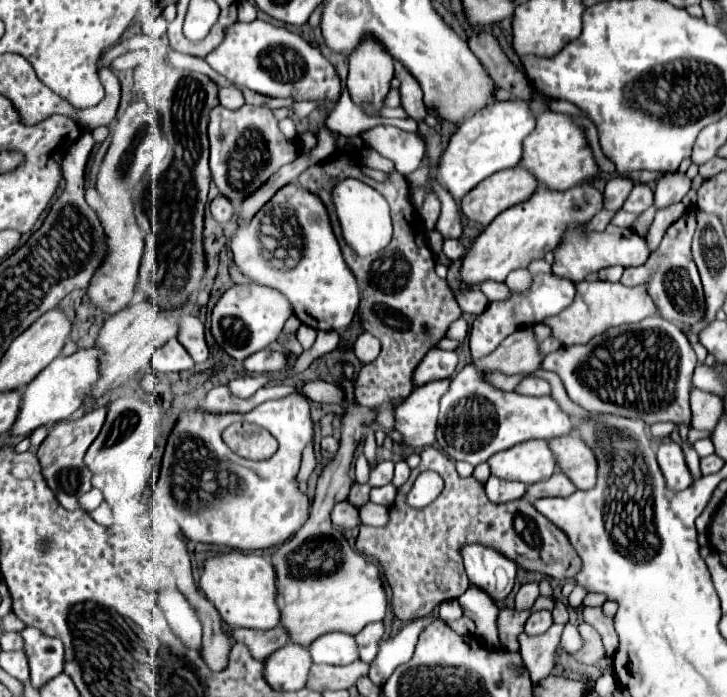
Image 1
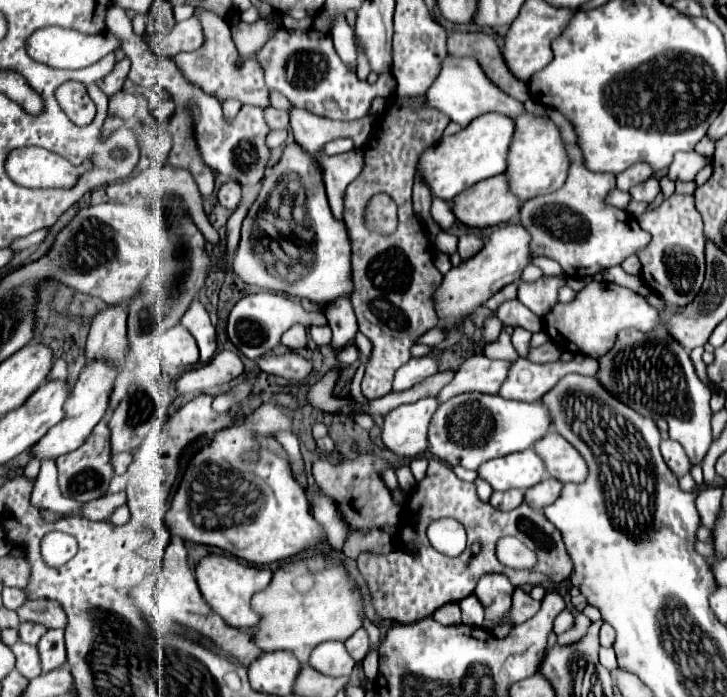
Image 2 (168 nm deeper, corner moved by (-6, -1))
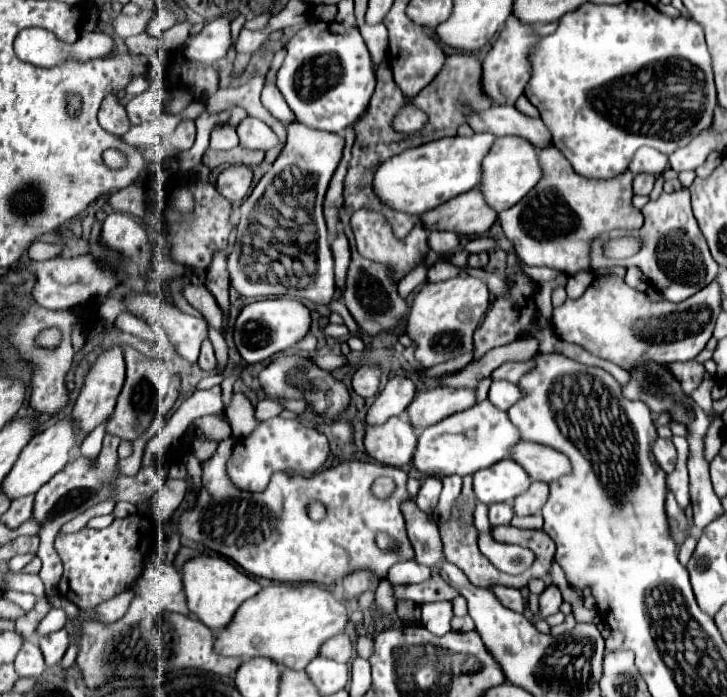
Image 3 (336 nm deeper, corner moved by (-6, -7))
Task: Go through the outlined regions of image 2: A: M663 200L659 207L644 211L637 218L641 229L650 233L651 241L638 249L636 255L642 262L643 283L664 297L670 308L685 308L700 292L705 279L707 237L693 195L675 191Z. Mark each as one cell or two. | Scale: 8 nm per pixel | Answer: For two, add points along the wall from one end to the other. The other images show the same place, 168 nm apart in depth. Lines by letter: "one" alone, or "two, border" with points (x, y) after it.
A: one

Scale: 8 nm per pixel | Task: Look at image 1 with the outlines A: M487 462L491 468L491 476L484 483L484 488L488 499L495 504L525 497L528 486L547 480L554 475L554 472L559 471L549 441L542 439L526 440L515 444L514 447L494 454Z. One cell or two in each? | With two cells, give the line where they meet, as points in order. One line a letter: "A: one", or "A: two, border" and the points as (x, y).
A: two, border (491, 475), (497, 475), (503, 479), (521, 481), (527, 486)

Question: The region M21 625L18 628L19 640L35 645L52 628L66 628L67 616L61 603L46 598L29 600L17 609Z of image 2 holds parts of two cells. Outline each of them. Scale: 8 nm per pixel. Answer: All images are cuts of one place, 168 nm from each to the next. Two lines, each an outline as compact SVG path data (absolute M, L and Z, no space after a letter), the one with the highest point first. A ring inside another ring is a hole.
M46 598L29 600L23 607L17 609L21 622L32 621L46 628L66 628L67 616L61 603Z
M32 621L21 622L18 628L19 640L25 644L35 645L40 641L41 637L48 632L48 628L40 623Z

